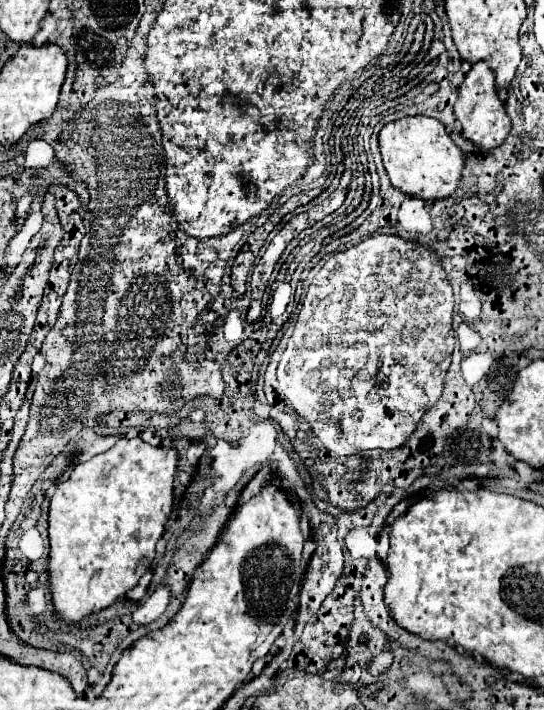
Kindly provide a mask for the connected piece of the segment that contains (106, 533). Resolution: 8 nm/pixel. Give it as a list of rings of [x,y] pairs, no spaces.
[[[140,436],[138,438],[120,438],[116,442],[116,446],[112,446],[110,450],[106,450],[104,454],[94,456],[88,462],[80,462],[74,466],[70,478],[62,484],[56,486],[56,494],[50,500],[50,558],[48,558],[48,566],[50,566],[50,590],[52,590],[52,598],[54,598],[54,612],[56,618],[64,620],[66,624],[76,624],[80,622],[84,616],[92,614],[92,612],[100,612],[102,608],[108,608],[110,604],[114,604],[118,598],[122,598],[130,588],[134,588],[138,584],[138,580],[148,572],[150,562],[154,560],[154,548],[156,542],[160,540],[164,526],[170,518],[172,512],[172,502],[174,502],[174,474],[178,468],[178,454],[174,448],[162,448],[162,446],[150,446],[146,444]]]

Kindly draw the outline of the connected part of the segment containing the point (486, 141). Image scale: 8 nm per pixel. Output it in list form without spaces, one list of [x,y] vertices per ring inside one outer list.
[[[476,62],[466,74],[460,86],[458,102],[454,104],[454,118],[462,124],[462,136],[480,150],[494,150],[506,140],[510,132],[510,118],[504,110],[504,104],[498,100],[498,92],[494,88],[494,74],[490,72],[486,62]]]

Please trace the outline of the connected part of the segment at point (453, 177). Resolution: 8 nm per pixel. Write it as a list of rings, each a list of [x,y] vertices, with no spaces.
[[[406,116],[382,126],[380,152],[392,186],[402,190],[404,194],[418,196],[422,200],[440,200],[450,196],[460,184],[464,154],[450,140],[450,134],[446,132],[444,124],[434,118]]]

